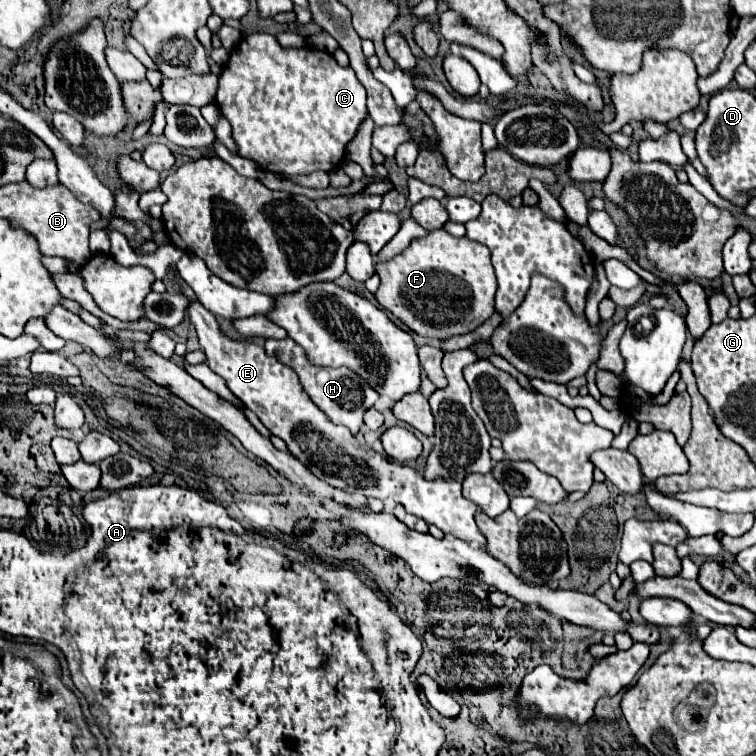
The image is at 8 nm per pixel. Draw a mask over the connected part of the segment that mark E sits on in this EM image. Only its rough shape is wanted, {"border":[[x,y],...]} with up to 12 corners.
{"border":[[189,299],[207,365],[331,487],[483,547],[461,483],[359,445],[261,345]]}

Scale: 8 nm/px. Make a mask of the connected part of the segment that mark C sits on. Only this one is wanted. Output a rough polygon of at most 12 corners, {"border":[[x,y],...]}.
{"border":[[269,33],[215,95],[239,155],[337,169],[367,115],[351,67]]}

